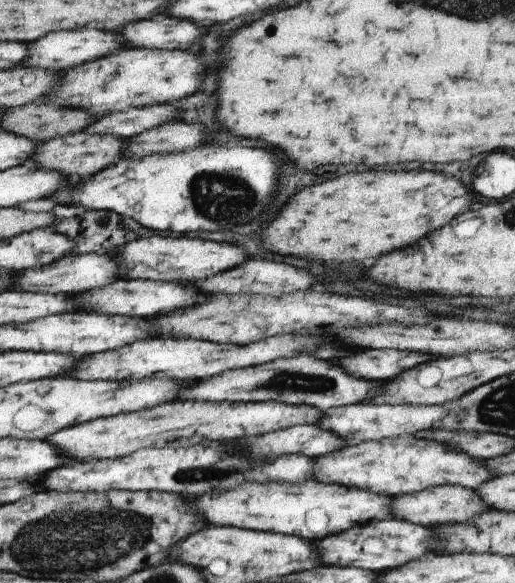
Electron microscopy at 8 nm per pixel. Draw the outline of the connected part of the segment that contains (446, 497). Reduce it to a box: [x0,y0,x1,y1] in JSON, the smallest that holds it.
[389,485,488,527]

